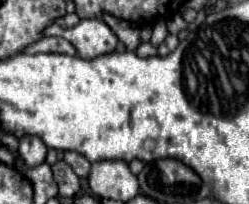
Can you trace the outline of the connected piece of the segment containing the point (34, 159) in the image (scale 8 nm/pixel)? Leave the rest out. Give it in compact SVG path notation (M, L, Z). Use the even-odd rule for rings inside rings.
M25 135L19 139L19 155L27 167L35 167L45 161L47 145L37 135Z

